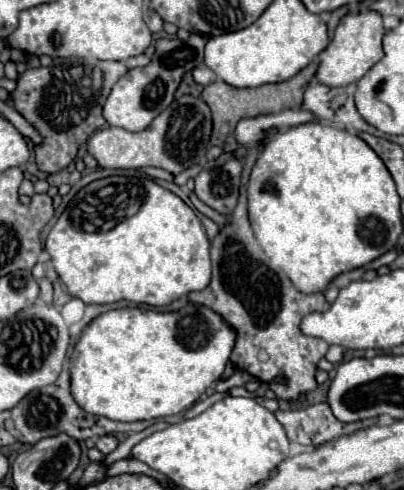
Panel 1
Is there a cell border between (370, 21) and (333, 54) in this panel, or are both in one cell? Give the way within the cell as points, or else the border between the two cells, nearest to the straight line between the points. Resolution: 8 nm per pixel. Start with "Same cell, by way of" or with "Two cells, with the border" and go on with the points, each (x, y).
Same cell, by way of (357, 21)

